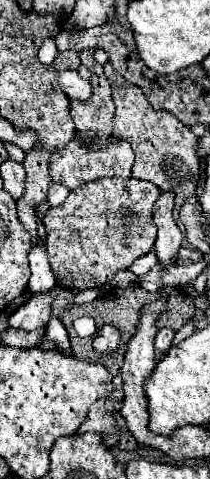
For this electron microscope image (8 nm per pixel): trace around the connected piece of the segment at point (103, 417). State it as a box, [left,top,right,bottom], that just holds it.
[76,399,120,447]

